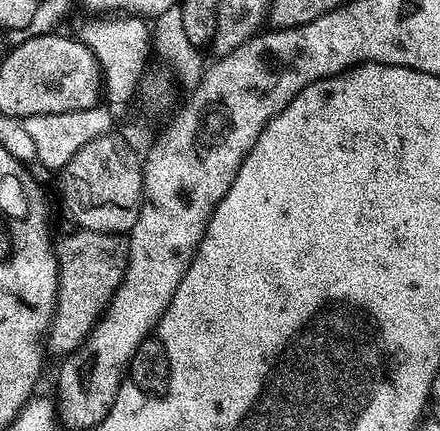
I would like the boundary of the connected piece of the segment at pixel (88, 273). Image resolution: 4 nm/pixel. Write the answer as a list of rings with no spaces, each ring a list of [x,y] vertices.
[[[75,229],[75,234],[57,239],[58,305],[48,335],[48,350],[57,356],[79,350],[98,319],[106,313],[112,296],[126,275],[128,246],[119,235],[95,230]]]

